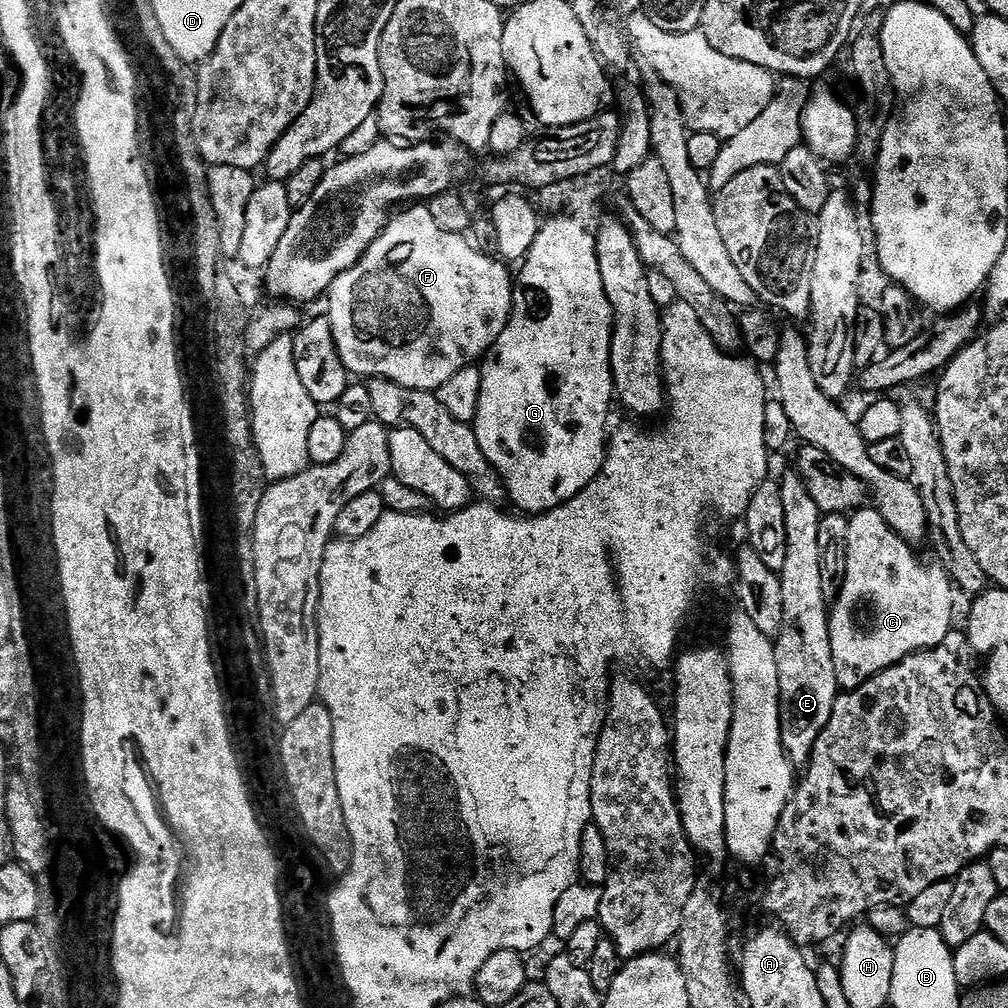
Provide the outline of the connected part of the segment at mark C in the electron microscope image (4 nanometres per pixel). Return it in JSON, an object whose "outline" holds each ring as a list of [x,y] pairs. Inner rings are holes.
{"outline":[[[865,506],[850,516],[850,542],[846,574],[840,594],[830,608],[828,629],[830,650],[834,658],[834,674],[842,690],[862,686],[871,676],[884,672],[890,666],[902,662],[916,652],[937,648],[949,632],[953,631],[954,585],[939,563],[923,564],[916,557],[917,549],[901,538],[882,518],[875,507]]]}

